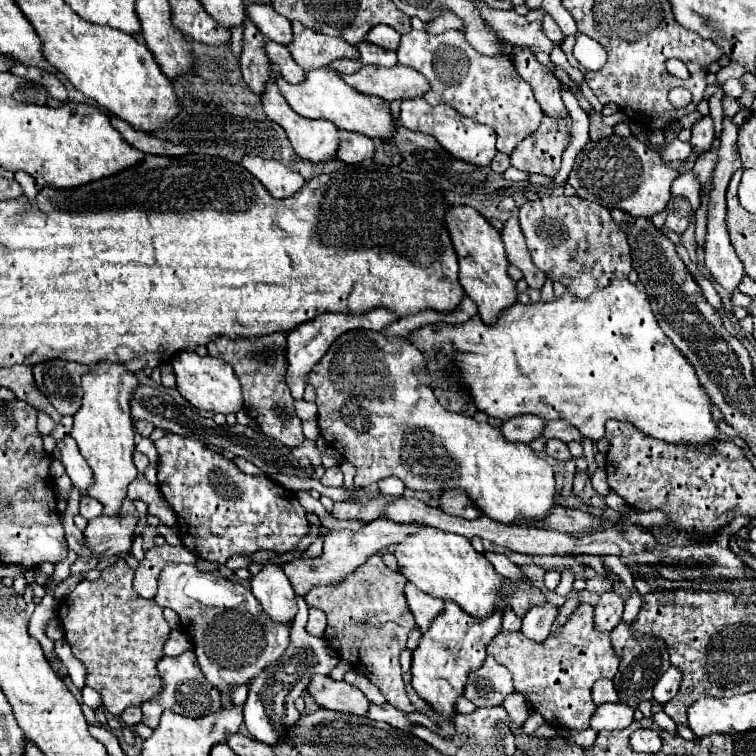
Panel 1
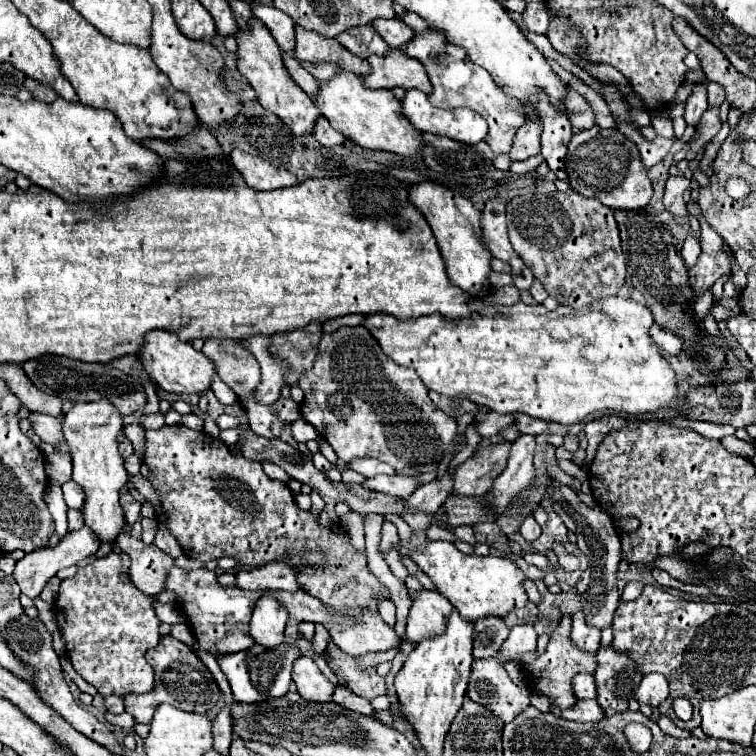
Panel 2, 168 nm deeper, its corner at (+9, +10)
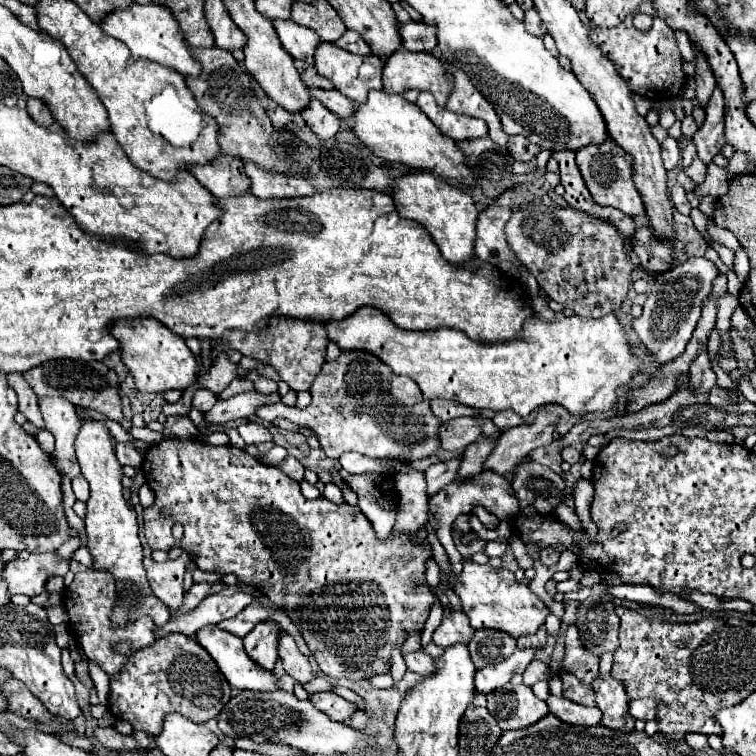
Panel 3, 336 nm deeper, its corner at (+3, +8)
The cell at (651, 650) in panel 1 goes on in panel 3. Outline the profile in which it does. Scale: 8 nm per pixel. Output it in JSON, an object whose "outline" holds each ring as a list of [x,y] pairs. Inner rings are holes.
{"outline":[[[597,677],[593,681],[593,691],[595,691],[595,701],[597,707],[603,713],[601,725],[615,729],[615,731],[623,731],[623,733],[631,733],[633,731],[633,719],[627,711],[629,707],[629,699],[623,691],[621,683],[615,683],[611,677]]]}

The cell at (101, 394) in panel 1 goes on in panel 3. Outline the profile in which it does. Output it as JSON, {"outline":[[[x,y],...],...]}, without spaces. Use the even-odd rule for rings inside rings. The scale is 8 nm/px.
{"outline":[[[87,421],[81,425],[81,431],[75,439],[75,451],[81,465],[83,477],[91,485],[91,497],[87,501],[87,515],[85,515],[85,531],[87,531],[87,549],[93,559],[93,569],[107,571],[113,575],[117,585],[117,601],[109,615],[111,625],[127,627],[135,619],[141,619],[143,615],[151,617],[157,627],[165,625],[171,617],[171,611],[165,607],[163,601],[159,601],[145,575],[143,567],[143,549],[141,541],[137,537],[137,519],[133,509],[123,499],[123,487],[121,487],[121,463],[115,457],[115,437],[109,433],[103,421]]]}

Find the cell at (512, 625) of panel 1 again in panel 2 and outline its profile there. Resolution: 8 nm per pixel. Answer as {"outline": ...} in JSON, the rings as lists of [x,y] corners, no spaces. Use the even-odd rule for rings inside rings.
{"outline":[[[497,615],[481,617],[475,621],[475,637],[473,637],[473,657],[495,657],[501,643],[509,635],[509,627]]]}

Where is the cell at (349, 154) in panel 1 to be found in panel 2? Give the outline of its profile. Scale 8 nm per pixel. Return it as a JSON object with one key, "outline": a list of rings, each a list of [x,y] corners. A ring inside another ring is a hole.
{"outline":[[[321,117],[321,121],[317,123],[317,129],[313,129],[313,137],[315,137],[323,147],[337,147],[337,145],[343,145],[343,143],[347,141],[347,137],[341,135],[339,131],[335,131],[325,117]]]}

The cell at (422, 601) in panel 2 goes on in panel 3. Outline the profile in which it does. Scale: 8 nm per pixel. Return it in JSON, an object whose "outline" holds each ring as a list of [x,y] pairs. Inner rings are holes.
{"outline":[[[451,611],[449,617],[443,617],[441,625],[437,627],[435,635],[433,635],[433,643],[447,649],[451,645],[463,643],[467,645],[473,637],[475,629],[469,625],[469,619],[463,611]]]}

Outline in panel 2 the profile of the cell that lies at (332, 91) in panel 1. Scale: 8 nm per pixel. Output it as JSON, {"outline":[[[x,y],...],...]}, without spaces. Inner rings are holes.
{"outline":[[[341,71],[327,81],[319,83],[319,93],[313,97],[315,107],[325,115],[333,129],[343,133],[347,139],[355,141],[367,149],[391,151],[397,155],[417,155],[421,149],[421,133],[401,117],[401,101],[393,97],[387,89],[367,89],[361,85],[361,79],[355,73]]]}

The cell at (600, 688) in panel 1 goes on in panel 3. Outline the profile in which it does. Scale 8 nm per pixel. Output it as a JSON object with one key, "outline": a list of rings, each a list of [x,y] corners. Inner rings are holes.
{"outline":[[[561,673],[561,681],[563,681],[565,699],[585,705],[585,707],[595,707],[595,695],[593,695],[591,687],[579,683],[579,679],[571,673]]]}

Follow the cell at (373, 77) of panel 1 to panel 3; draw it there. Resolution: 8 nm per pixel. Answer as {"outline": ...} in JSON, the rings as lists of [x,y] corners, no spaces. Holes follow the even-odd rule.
{"outline":[[[399,49],[385,61],[383,91],[399,95],[409,89],[431,91],[437,103],[445,107],[453,91],[453,81],[443,65],[445,63],[433,53],[411,53],[407,49]]]}

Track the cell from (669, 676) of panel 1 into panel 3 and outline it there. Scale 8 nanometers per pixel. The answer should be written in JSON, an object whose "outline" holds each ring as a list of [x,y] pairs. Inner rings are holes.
{"outline":[[[635,699],[629,703],[629,715],[633,719],[651,721],[655,717],[655,699]]]}

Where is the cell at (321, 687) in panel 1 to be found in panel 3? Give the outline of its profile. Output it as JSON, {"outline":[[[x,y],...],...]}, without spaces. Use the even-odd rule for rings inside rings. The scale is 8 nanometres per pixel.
{"outline":[[[283,629],[279,631],[277,651],[279,651],[279,657],[283,661],[283,669],[285,669],[287,675],[297,679],[299,683],[307,683],[307,681],[311,681],[315,677],[313,671],[311,671],[309,659],[297,649],[295,639],[289,633],[285,633]]]}

